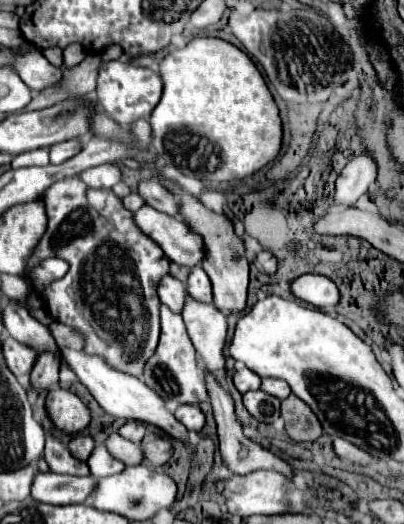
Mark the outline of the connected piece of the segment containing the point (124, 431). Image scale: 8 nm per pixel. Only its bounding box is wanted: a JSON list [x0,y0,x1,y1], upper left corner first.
[119,420,147,442]

